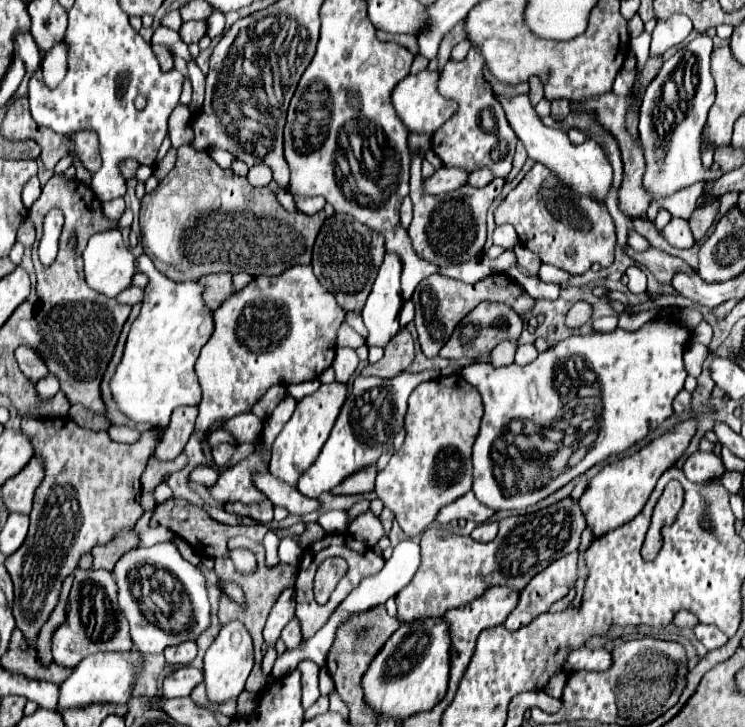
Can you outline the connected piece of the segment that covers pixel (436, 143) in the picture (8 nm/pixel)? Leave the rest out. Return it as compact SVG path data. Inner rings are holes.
M472 48L466 60L448 62L440 72L438 92L448 100L456 100L458 110L434 132L432 150L444 166L462 168L466 172L472 172L476 168L490 168L494 176L506 178L512 168L516 134L514 130L510 130L510 124L506 122L506 112L502 110L498 98L494 98L494 90L482 74L482 64L482 54Z

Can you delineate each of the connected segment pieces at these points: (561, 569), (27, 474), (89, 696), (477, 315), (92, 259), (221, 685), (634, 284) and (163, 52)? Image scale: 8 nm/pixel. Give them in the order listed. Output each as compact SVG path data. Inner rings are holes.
M572 552L556 562L552 562L542 574L536 574L530 584L520 592L518 606L510 616L506 618L504 626L508 630L518 630L532 622L538 614L546 612L552 602L560 600L568 594L568 588L576 582L576 558L578 554Z
M32 458L22 472L18 472L2 486L2 500L6 502L6 510L18 514L30 514L32 496L42 478L44 478L42 460Z
M106 652L106 654L86 656L76 666L72 676L60 684L60 696L58 696L60 708L68 710L84 704L94 704L94 702L126 704L132 692L136 672L140 668L140 660L142 656L138 652Z
M482 302L478 308L474 308L468 316L460 320L454 334L440 350L440 356L448 360L458 360L458 358L474 360L482 354L490 354L490 350L504 340L516 342L520 338L520 332L522 332L522 318L514 312L514 308L500 302Z
M110 228L106 232L98 232L88 240L86 250L82 252L84 258L84 272L86 272L86 282L94 290L102 292L108 298L116 298L118 292L122 292L126 286L130 286L130 280L134 276L134 254L124 246L122 234L118 228Z
M230 622L222 626L218 638L212 642L212 646L206 650L204 656L204 684L206 684L206 696L214 704L222 704L226 700L236 698L244 690L244 682L254 666L254 654L252 654L252 638L246 632L246 628L240 622Z
M632 264L628 270L626 270L626 276L628 276L628 290L634 292L634 294L640 294L640 292L646 292L646 274L640 266Z
M154 44L152 46L154 48L154 54L156 54L156 58L158 58L158 62L160 62L160 68L162 70L172 70L172 52L166 48L166 46L158 46L158 44Z

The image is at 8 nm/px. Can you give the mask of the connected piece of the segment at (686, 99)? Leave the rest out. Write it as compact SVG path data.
M700 34L658 70L656 78L646 86L640 106L640 146L646 158L644 188L652 200L676 194L698 180L717 180L722 170L710 172L700 162L700 134L706 124L710 106L714 104L714 80L710 74L712 38Z

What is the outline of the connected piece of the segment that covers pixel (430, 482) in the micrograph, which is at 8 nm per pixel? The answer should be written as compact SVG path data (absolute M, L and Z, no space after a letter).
M460 374L422 382L408 400L406 440L376 476L376 496L390 508L406 536L420 534L438 510L472 488L470 448L482 418L482 398Z

